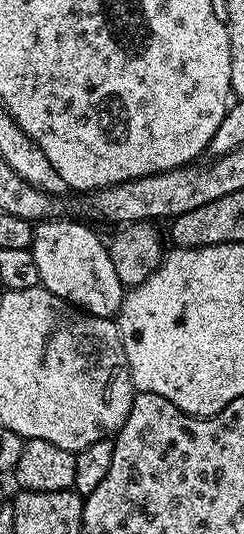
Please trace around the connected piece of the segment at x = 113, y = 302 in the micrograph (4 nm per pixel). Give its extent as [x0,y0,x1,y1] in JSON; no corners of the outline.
[29,218,124,319]

